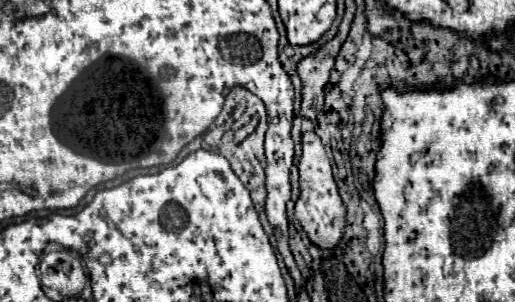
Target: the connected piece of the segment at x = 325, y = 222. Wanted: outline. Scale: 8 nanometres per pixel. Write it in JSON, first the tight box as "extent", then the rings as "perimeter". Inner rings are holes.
{"extent":[294,131,346,249],"perimeter":[[[314,131],[302,133],[302,157],[298,163],[298,171],[300,171],[300,197],[294,207],[294,217],[298,219],[298,223],[302,225],[302,229],[306,231],[306,235],[314,245],[318,245],[320,249],[332,249],[344,235],[346,209],[338,195],[338,187],[332,177],[332,167],[326,149]]]}

